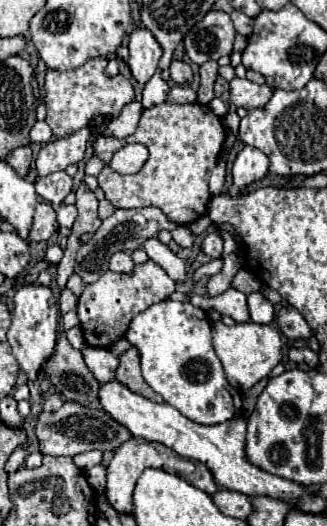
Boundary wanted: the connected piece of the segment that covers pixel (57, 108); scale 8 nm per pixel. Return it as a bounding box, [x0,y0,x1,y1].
[46,59,134,137]

